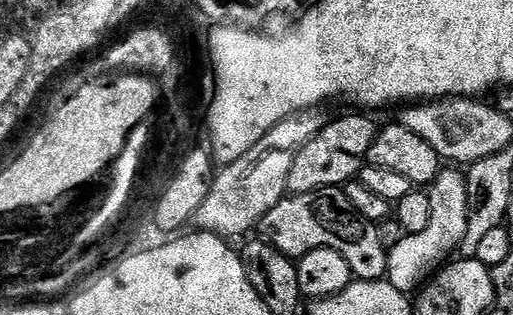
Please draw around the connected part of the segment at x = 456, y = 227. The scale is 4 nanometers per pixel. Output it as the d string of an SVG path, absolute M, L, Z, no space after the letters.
M441 168L427 190L430 199L430 227L421 233L407 234L397 246L388 250L386 280L398 287L398 291L415 294L459 250L468 222L468 195L464 179L465 174L459 168Z

